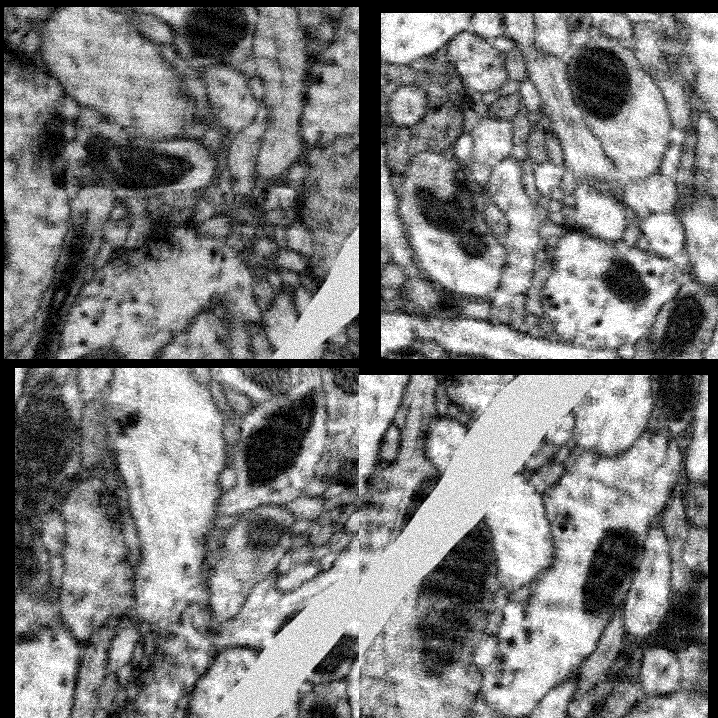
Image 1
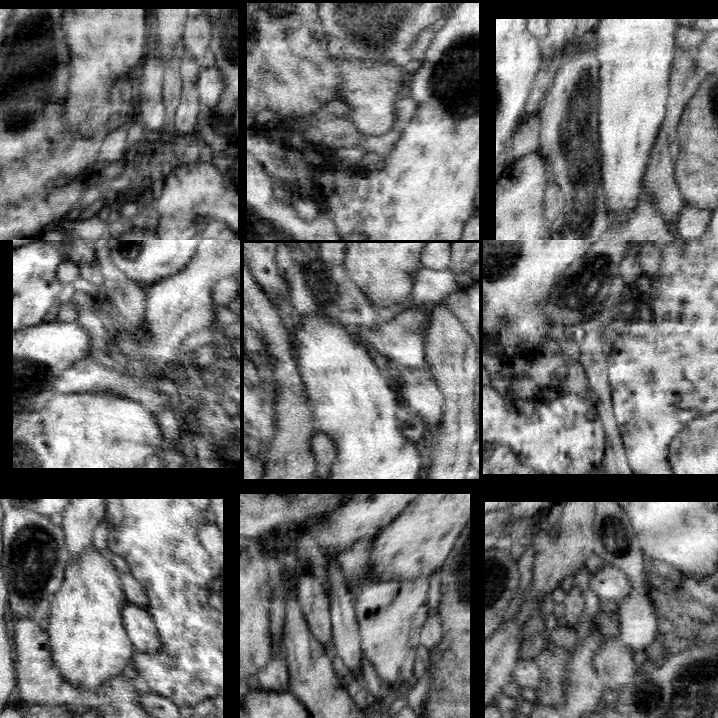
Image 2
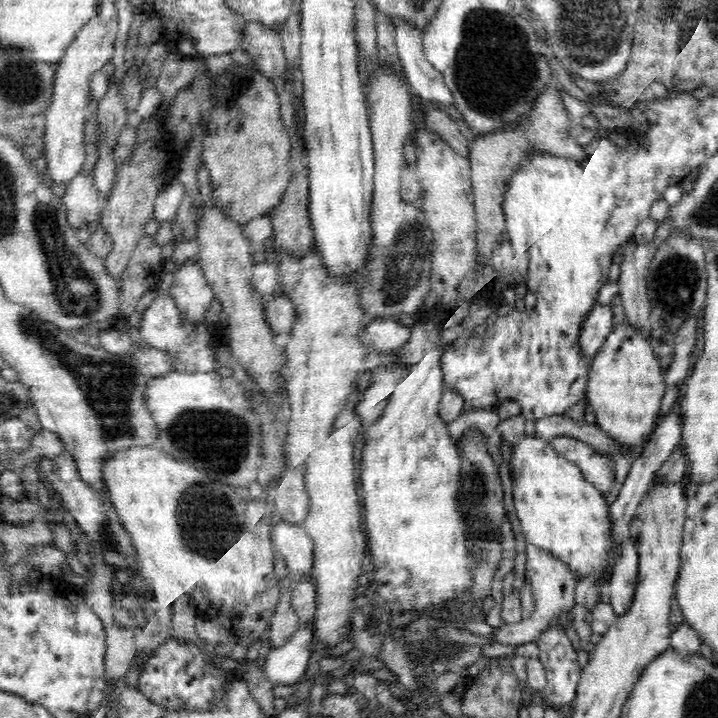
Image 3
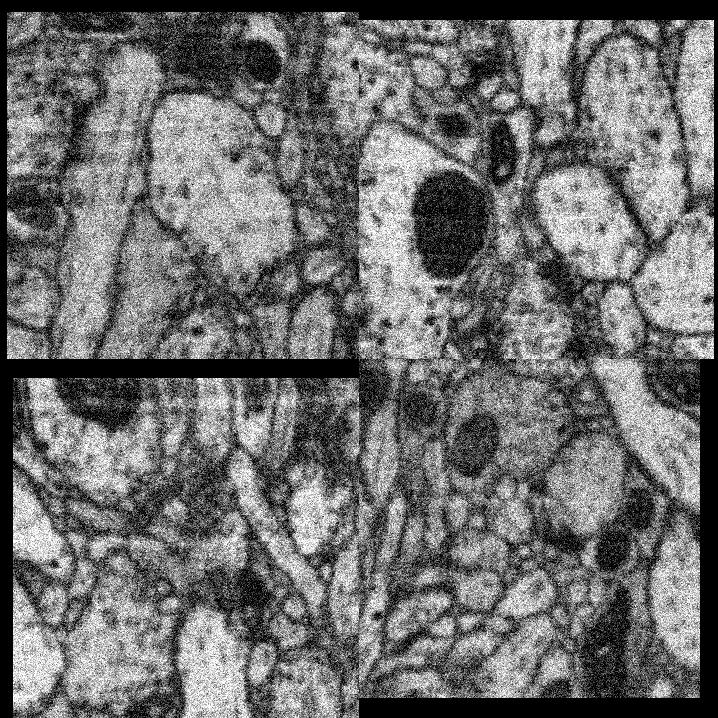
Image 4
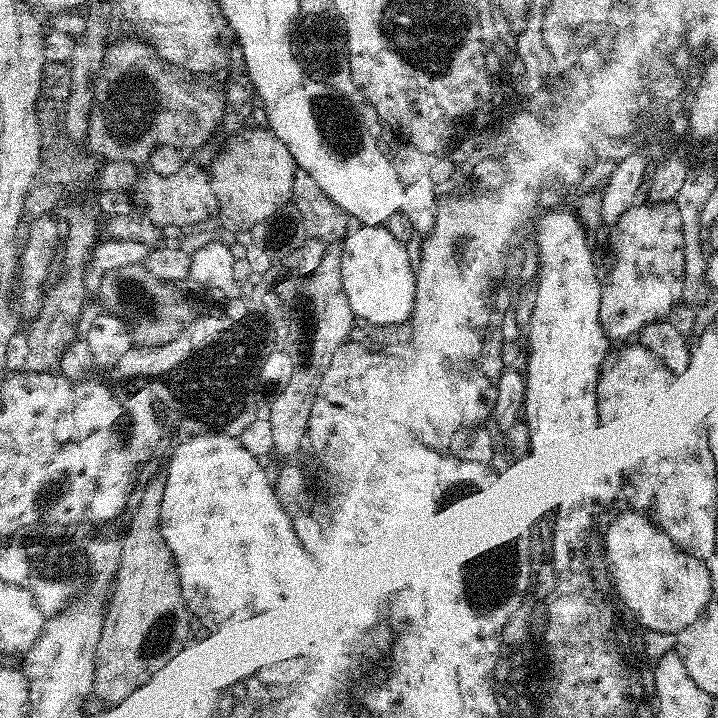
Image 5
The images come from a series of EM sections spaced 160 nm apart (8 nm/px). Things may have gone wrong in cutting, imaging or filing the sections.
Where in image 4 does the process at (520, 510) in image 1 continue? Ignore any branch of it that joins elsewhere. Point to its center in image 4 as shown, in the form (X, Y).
(591, 223)

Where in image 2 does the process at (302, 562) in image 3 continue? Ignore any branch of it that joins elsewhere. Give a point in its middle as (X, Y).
(210, 83)

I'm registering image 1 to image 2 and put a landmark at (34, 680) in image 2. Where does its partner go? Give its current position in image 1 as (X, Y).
(658, 478)

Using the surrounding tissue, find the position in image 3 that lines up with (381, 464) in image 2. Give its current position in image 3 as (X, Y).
(391, 435)

